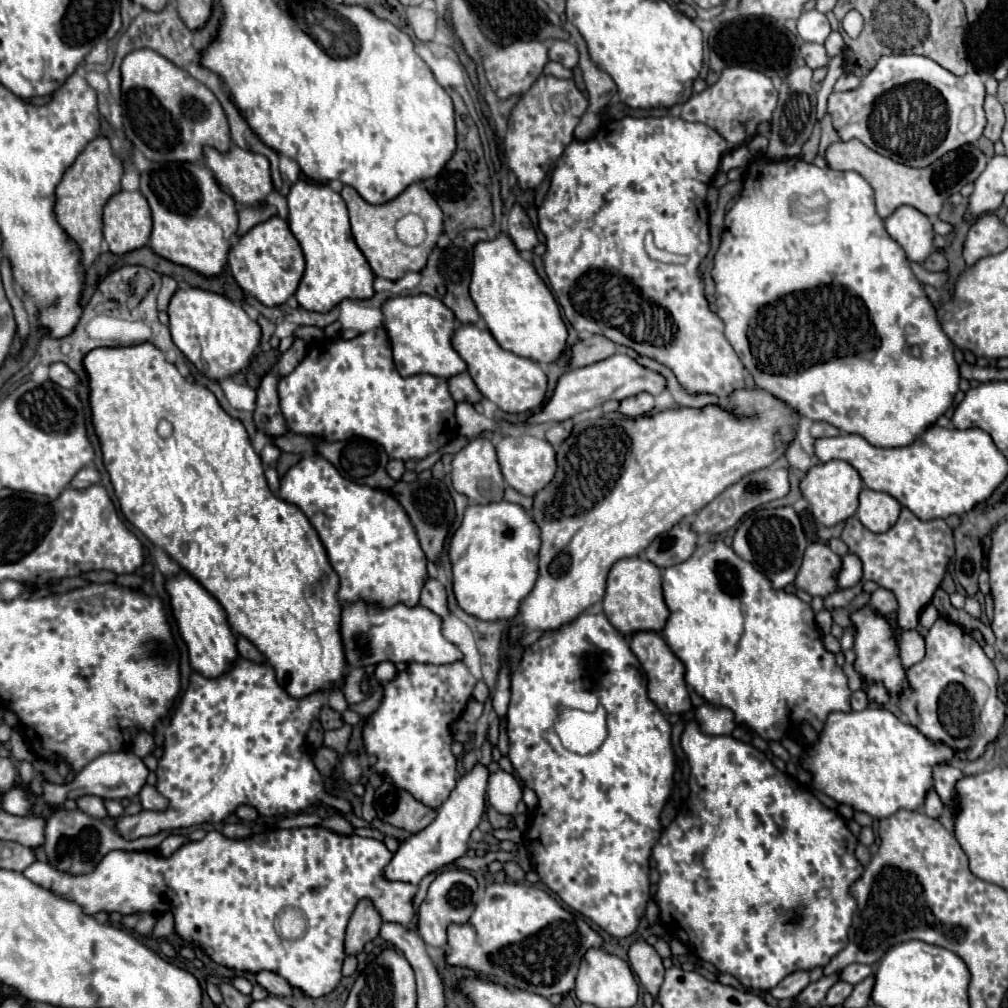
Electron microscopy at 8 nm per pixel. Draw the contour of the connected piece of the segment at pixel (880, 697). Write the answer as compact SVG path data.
M872 683L872 685L868 687L866 695L868 695L868 701L870 701L870 703L876 703L876 705L884 705L884 703L890 699L888 693L886 693L886 689L884 689L880 683Z

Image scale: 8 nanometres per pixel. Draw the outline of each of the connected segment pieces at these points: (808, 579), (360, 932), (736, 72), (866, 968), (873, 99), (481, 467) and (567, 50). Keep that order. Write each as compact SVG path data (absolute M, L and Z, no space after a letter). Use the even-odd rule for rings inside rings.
M814 541L806 547L802 567L796 575L796 589L810 593L812 597L826 597L836 591L834 575L840 569L840 557L820 541Z
M362 899L354 909L354 915L346 929L346 953L356 955L364 949L364 943L372 941L382 925L382 917L370 899Z
M728 67L722 71L720 79L714 85L710 85L702 93L692 95L682 105L680 117L716 129L732 147L736 147L746 143L750 137L754 137L762 121L772 119L776 103L778 103L778 91L774 89L770 77L748 67Z
M852 963L852 965L844 967L844 969L838 973L838 977L840 977L840 981L846 981L846 983L852 983L852 985L856 985L856 983L860 983L862 979L866 979L870 973L872 973L870 965Z
M902 53L884 55L864 77L860 89L832 93L828 111L842 141L858 139L872 151L908 167L928 167L966 143L976 143L986 127L984 79L969 61L969 73L956 77L936 61Z
M476 437L470 439L470 443L466 447L462 447L452 461L452 485L458 493L466 495L470 501L474 503L494 503L494 501L502 501L504 495L504 479L502 473L498 469L498 461L496 461L496 451L494 445L488 439Z
M556 41L550 47L550 59L562 63L568 69L574 69L578 65L578 49L566 41Z

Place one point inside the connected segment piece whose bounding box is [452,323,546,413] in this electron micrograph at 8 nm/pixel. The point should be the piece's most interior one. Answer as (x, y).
(516, 384)

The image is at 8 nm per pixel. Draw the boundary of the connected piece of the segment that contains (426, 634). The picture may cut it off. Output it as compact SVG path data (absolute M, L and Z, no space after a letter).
M362 599L350 605L342 605L340 637L346 655L346 669L356 669L356 667L366 669L382 661L392 661L392 663L416 661L416 663L446 665L462 659L458 647L444 639L440 629L440 617L422 605L406 607L404 603L396 603L394 607L386 609L380 603L368 603Z

